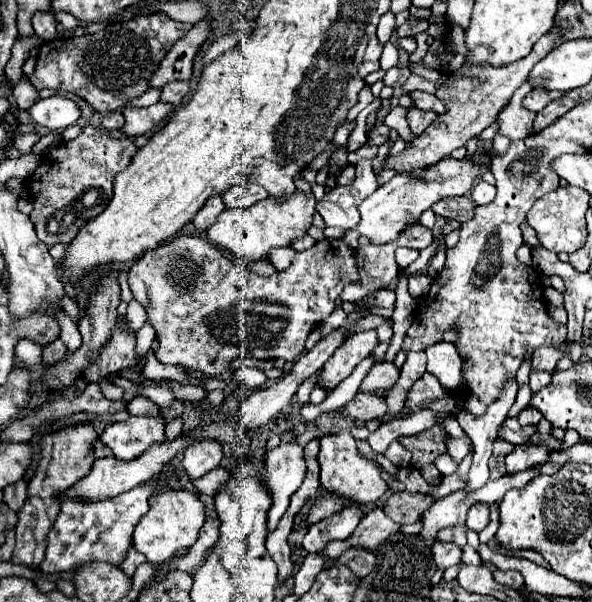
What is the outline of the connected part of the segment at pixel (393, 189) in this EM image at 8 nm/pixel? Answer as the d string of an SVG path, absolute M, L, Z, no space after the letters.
M453 158L439 160L423 178L413 178L405 174L397 174L387 184L377 188L363 204L361 204L361 222L357 224L357 230L361 236L369 238L371 244L383 246L387 242L393 242L399 232L407 226L409 220L417 220L423 210L431 208L437 200L449 198L449 196L465 196L479 174L477 160L473 162L461 162Z

